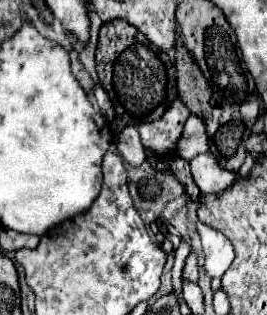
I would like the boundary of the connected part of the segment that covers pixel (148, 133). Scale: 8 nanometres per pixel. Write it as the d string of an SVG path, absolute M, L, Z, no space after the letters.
M173 100L159 120L139 126L141 144L161 158L177 156L177 142L189 114L191 112L181 100Z

